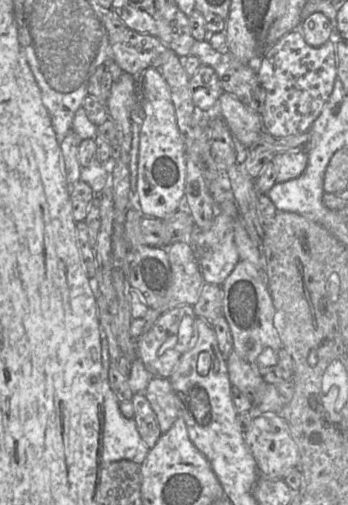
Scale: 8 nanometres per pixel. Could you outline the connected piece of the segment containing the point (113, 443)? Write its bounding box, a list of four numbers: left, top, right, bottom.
[101,339,149,465]

